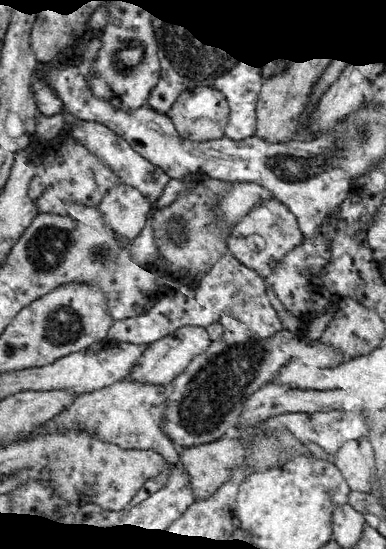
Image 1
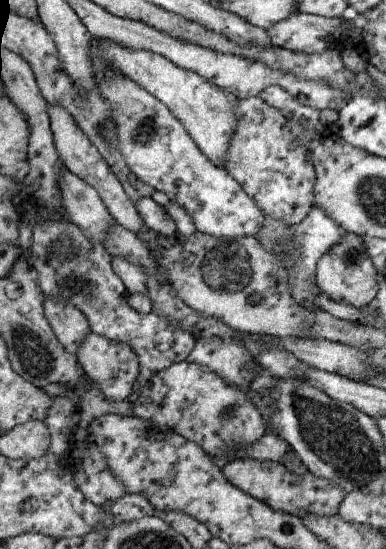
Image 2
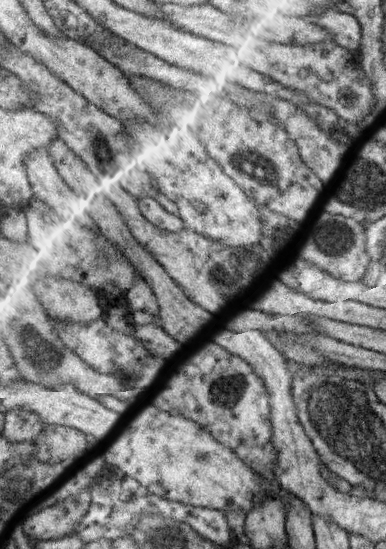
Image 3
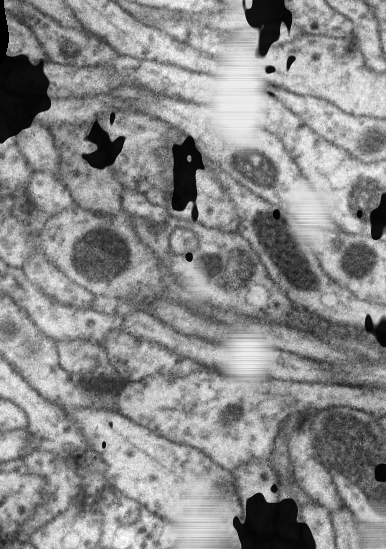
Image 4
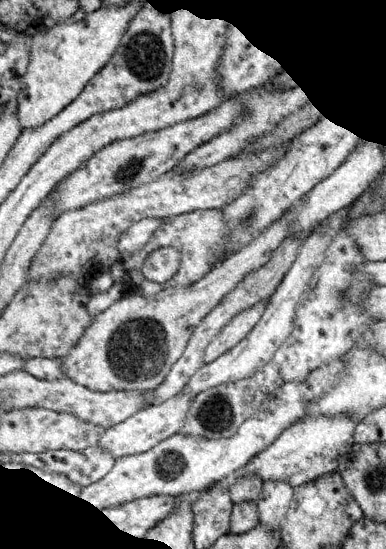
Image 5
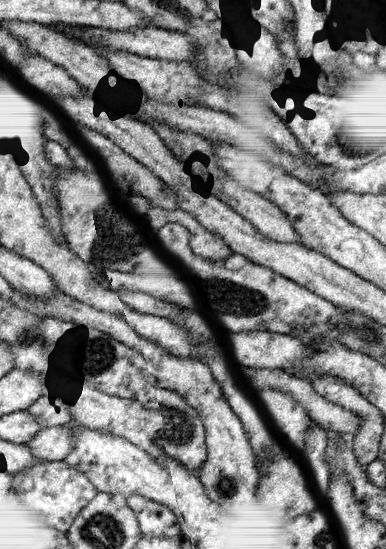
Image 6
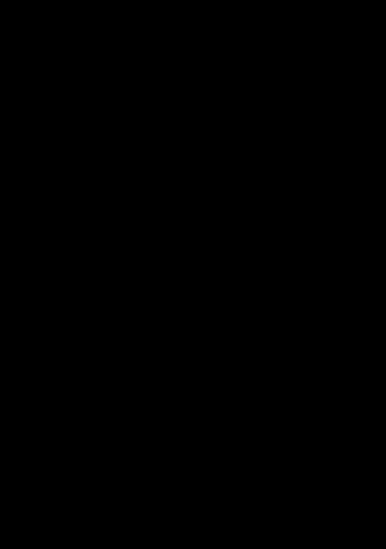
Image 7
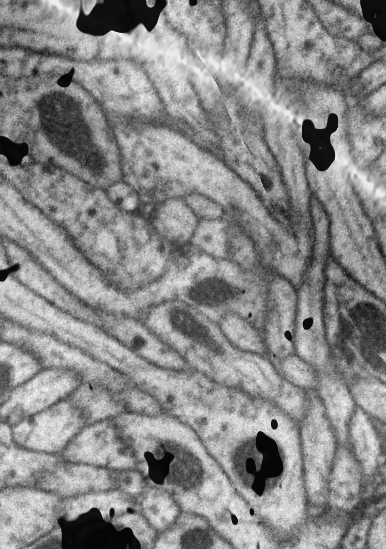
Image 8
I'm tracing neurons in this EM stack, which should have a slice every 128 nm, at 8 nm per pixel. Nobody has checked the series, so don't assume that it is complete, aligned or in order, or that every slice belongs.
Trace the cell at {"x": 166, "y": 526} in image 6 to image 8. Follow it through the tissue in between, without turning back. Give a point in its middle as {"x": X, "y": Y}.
{"x": 159, "y": 506}

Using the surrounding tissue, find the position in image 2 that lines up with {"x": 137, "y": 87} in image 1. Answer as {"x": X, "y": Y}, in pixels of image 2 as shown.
{"x": 367, "y": 216}

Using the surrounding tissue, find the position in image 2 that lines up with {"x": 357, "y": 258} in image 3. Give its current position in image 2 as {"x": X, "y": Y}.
{"x": 378, "y": 278}

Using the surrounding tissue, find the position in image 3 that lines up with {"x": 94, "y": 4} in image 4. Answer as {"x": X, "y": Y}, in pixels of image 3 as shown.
{"x": 84, "y": 18}

